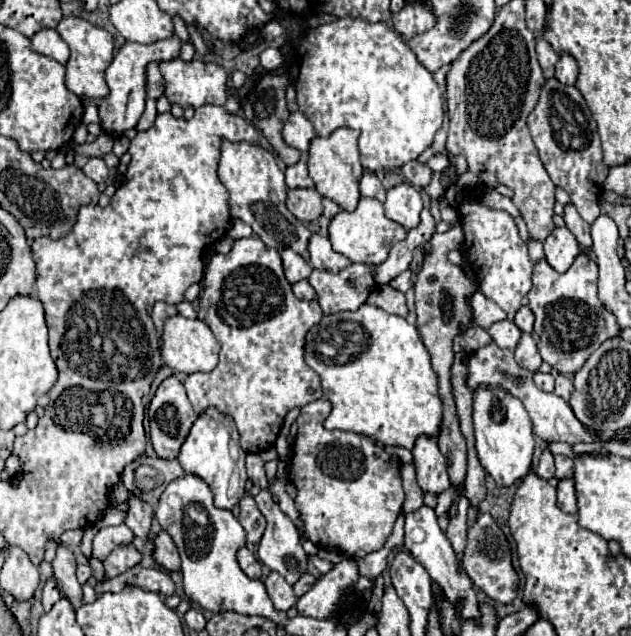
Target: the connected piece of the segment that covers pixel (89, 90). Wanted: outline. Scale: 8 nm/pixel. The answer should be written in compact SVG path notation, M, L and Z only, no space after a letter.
M82 17L62 19L58 23L56 31L68 43L70 53L72 53L68 63L66 63L66 87L78 97L90 97L90 99L106 97L108 95L108 85L104 81L104 71L112 61L112 51L114 51L112 35L106 29L86 21Z

